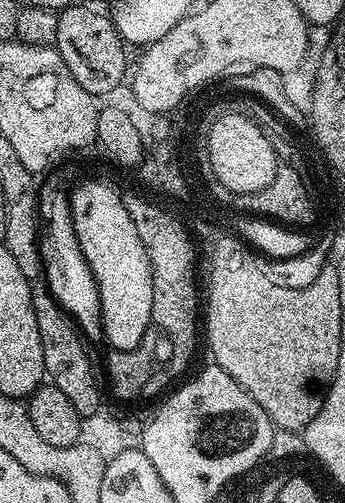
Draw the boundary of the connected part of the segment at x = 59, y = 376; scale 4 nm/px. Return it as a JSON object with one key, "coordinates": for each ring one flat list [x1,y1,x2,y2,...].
{"coordinates":[[34,284,31,285,30,291,32,292,32,312,36,312,36,328,40,328,40,344,44,348,46,378,53,386,60,388,60,392,64,392,68,400,72,400,72,408,76,408,79,416,92,417,103,404,101,404,102,394,98,391,98,382,94,379,94,366,90,363,89,352,86,351,87,343,74,319,50,295,49,286]]}

